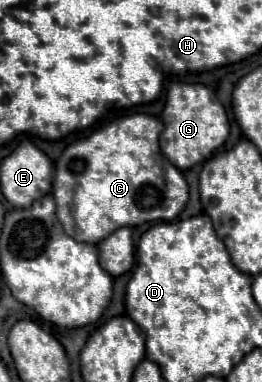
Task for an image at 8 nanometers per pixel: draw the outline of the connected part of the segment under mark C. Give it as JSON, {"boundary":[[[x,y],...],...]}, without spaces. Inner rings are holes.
{"boundary":[[[130,114],[104,124],[84,140],[72,142],[68,148],[64,148],[64,152],[56,160],[52,196],[58,206],[58,220],[70,238],[78,242],[98,244],[102,238],[106,238],[106,234],[112,234],[122,226],[138,226],[156,220],[170,222],[182,212],[188,202],[188,184],[182,172],[172,166],[160,152],[158,136],[162,130],[164,126],[158,118],[148,114]]]}

